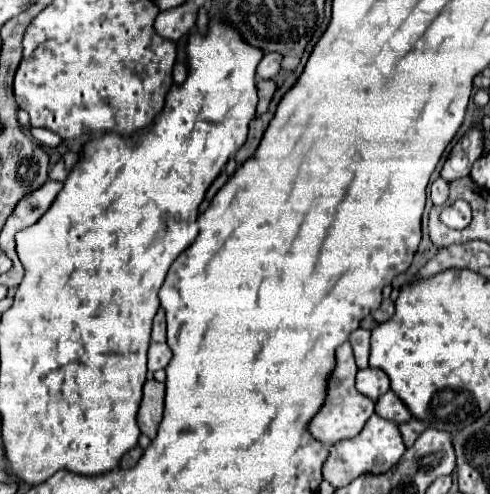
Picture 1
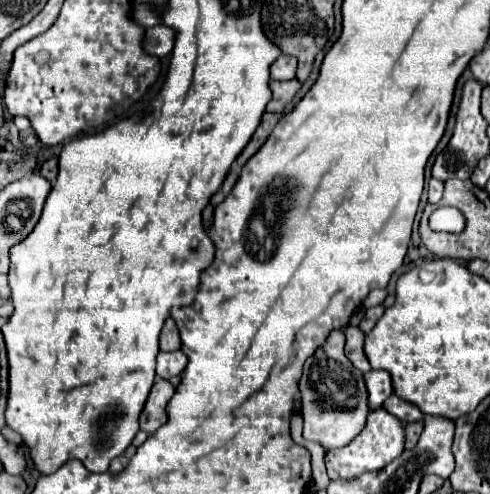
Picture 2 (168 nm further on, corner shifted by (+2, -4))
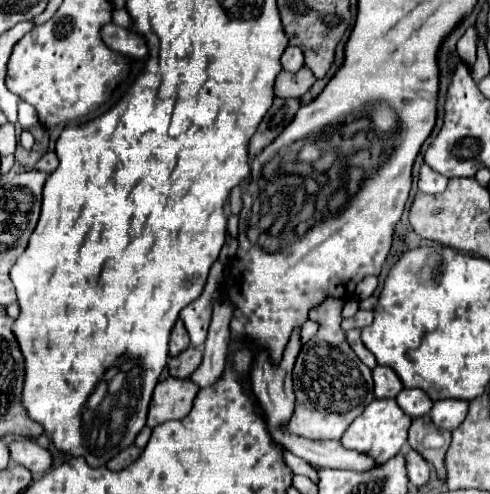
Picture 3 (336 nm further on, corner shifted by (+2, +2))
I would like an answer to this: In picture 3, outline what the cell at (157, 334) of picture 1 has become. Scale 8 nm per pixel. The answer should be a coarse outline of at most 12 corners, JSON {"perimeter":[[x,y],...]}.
{"perimeter":[[178,318],[170,334],[170,356],[190,346],[184,322]]}

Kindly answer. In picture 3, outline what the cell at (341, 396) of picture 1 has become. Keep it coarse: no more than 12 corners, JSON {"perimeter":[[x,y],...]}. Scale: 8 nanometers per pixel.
{"perimeter":[[342,300],[294,366],[288,430],[340,440],[374,400],[340,328]]}

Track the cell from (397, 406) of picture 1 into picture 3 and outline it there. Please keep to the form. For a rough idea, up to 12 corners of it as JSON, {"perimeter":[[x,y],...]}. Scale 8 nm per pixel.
{"perimeter":[[402,390],[398,406],[412,418],[426,416],[432,402],[422,390]]}

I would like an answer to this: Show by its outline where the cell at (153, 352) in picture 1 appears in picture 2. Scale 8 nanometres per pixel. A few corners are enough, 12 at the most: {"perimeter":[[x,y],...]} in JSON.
{"perimeter":[[180,350],[158,354],[156,374],[180,376],[188,358]]}

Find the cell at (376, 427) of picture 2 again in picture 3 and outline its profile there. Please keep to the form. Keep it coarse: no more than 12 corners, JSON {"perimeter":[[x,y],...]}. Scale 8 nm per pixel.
{"perimeter":[[374,400],[342,436],[384,464],[404,450],[410,416]]}

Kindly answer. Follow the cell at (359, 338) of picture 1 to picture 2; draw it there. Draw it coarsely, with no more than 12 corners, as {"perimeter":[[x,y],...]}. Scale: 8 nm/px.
{"perimeter":[[346,328],[346,354],[362,370],[372,370],[364,354],[364,332]]}

